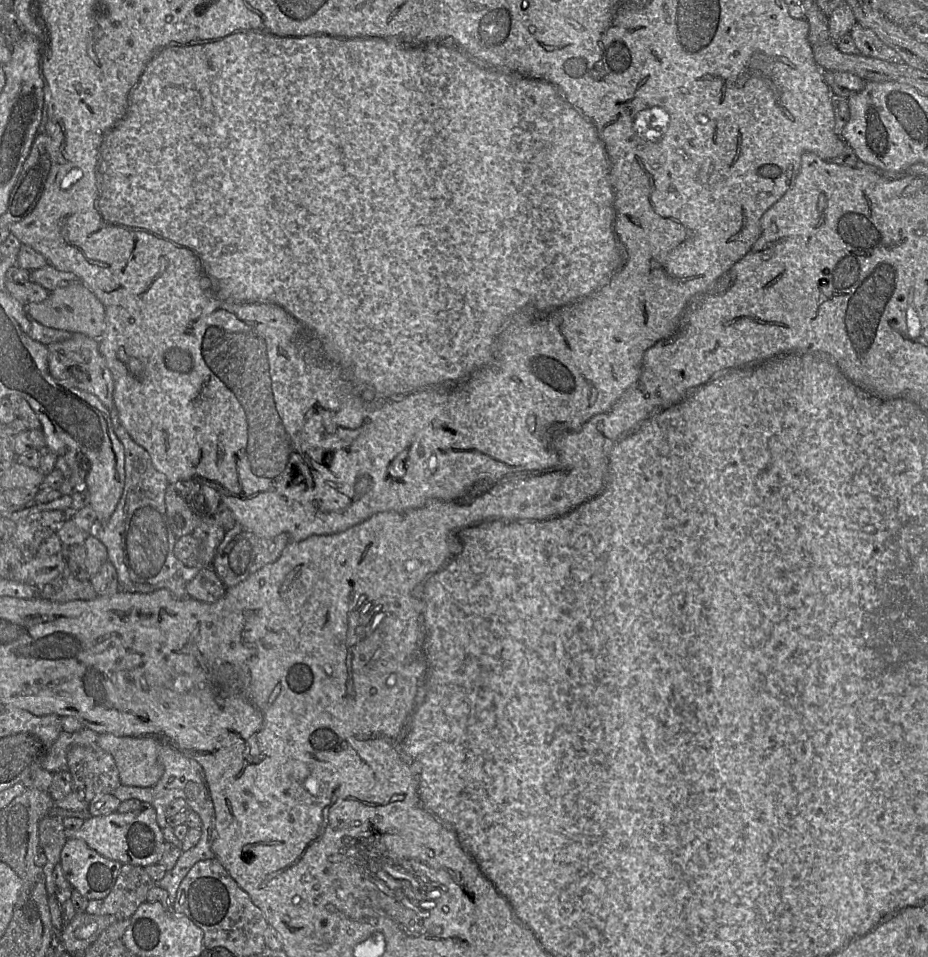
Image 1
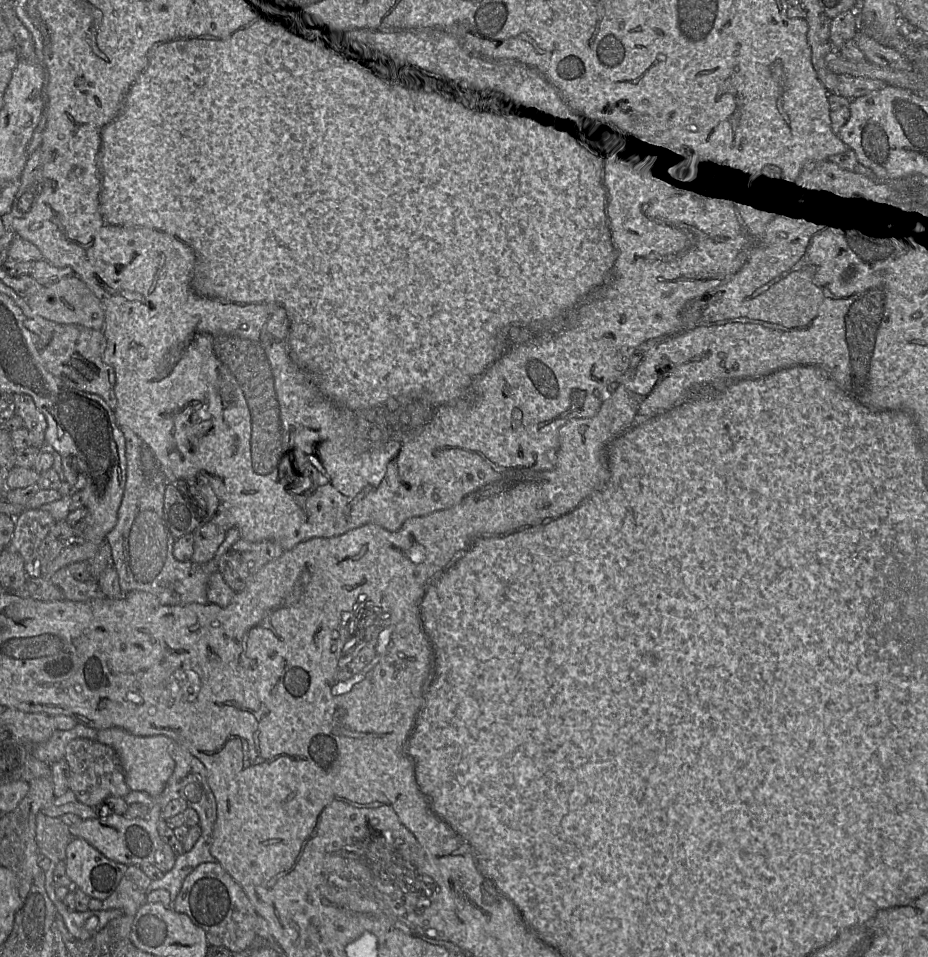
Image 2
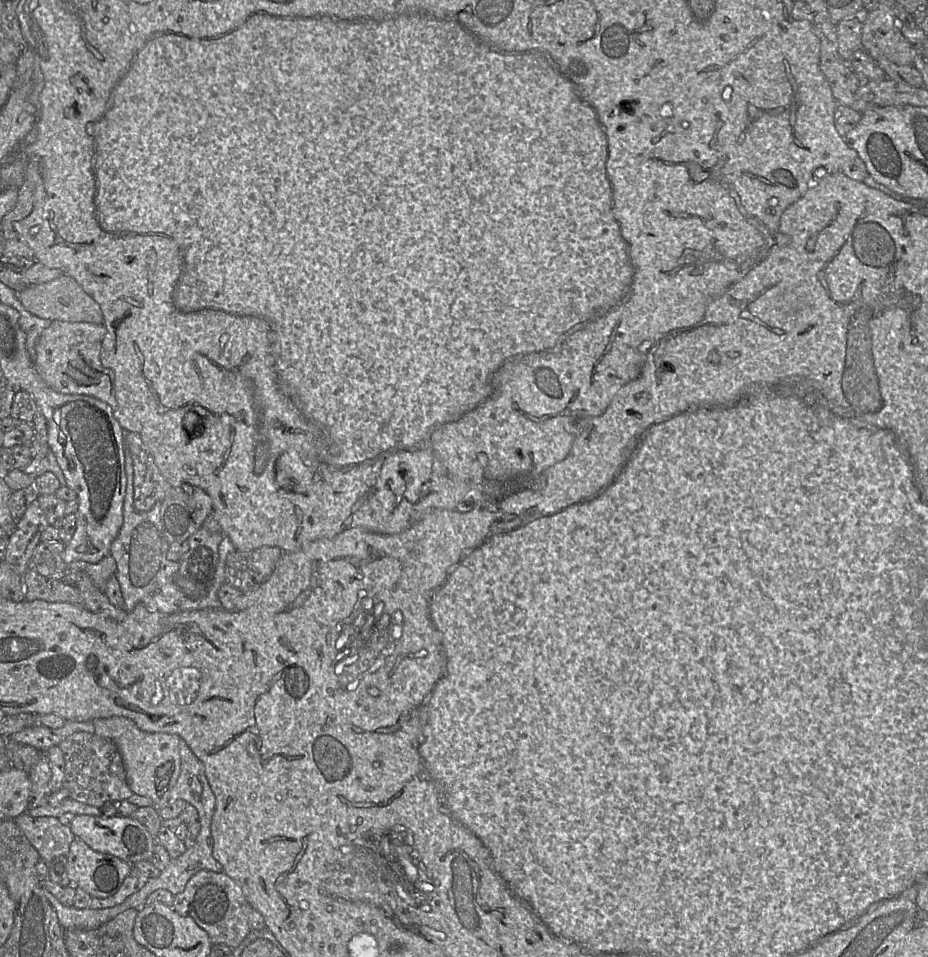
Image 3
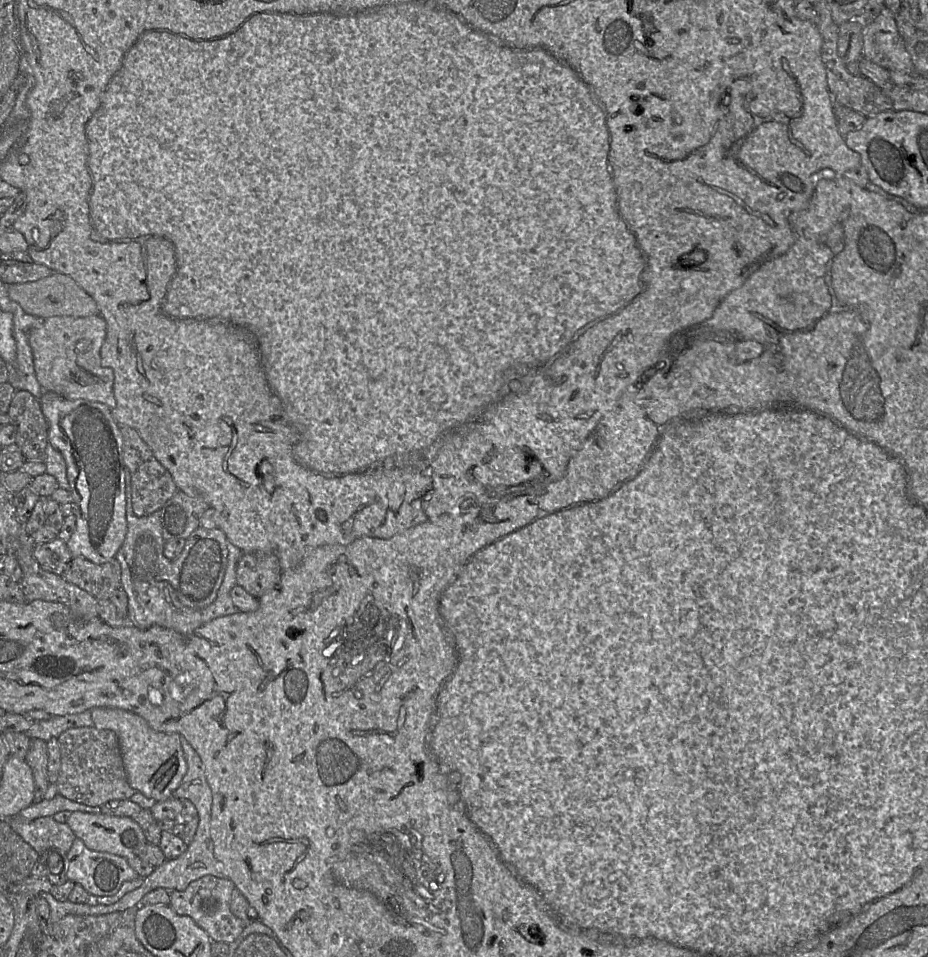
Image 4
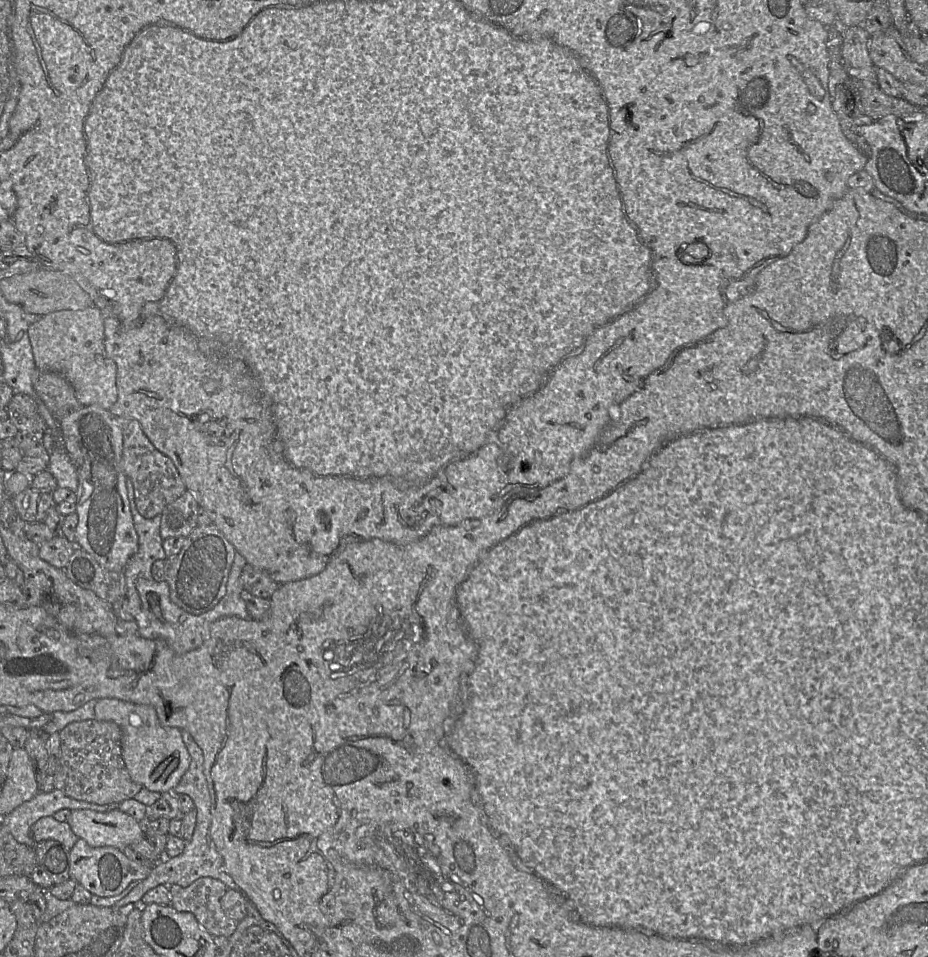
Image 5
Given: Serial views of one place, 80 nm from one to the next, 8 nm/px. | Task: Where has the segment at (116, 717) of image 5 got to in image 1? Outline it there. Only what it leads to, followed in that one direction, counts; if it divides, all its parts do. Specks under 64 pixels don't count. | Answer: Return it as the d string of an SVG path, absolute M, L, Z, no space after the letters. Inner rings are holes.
M102 733L98 734L96 744L114 758L123 785L150 787L164 773L158 758L160 744L151 737Z

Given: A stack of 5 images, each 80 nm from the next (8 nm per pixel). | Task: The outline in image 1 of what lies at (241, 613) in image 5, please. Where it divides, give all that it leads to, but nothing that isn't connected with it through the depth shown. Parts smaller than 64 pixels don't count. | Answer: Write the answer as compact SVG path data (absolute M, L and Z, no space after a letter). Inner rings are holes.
M116 407L109 410L113 429L121 441L125 454L125 479L121 498L115 511L106 524L95 522L93 535L97 537L106 547L108 560L114 565L119 582L119 588L127 592L148 593L158 589L167 589L178 599L189 597L186 585L191 581L203 567L211 566L185 566L174 554L174 544L177 541L167 519L165 492L169 485L164 474L159 472L148 452L138 445L128 434L120 422Z

